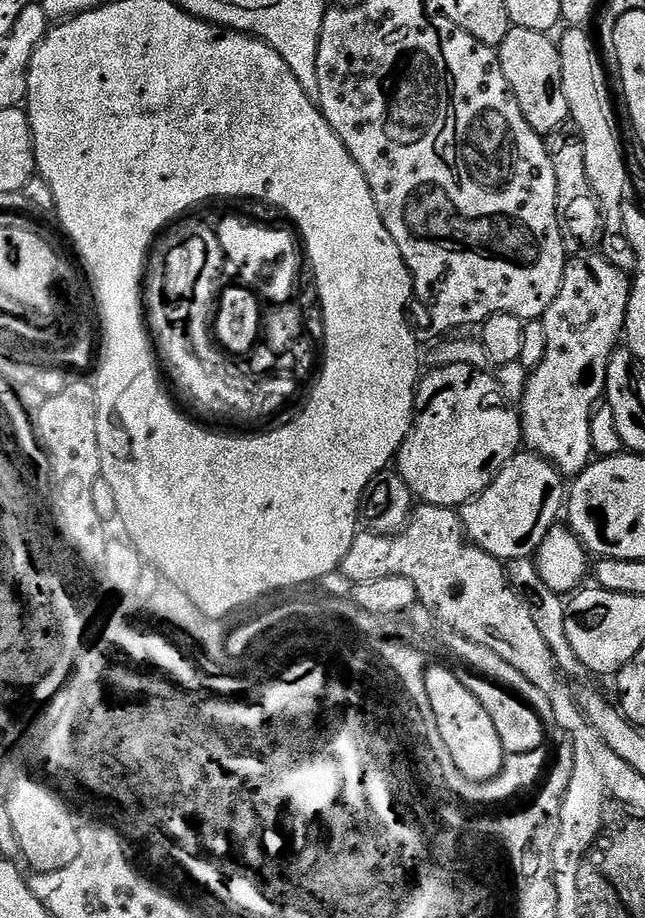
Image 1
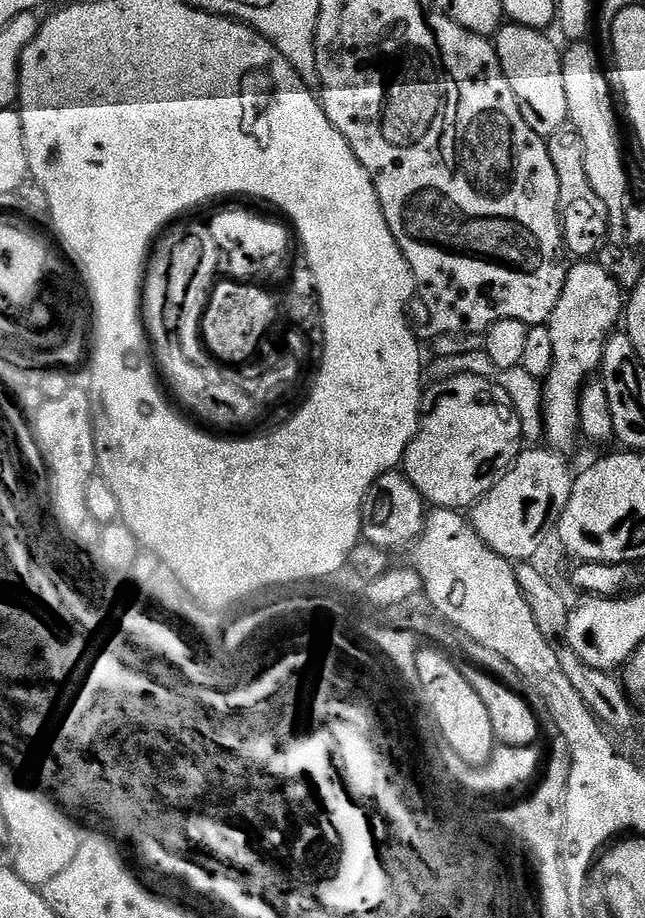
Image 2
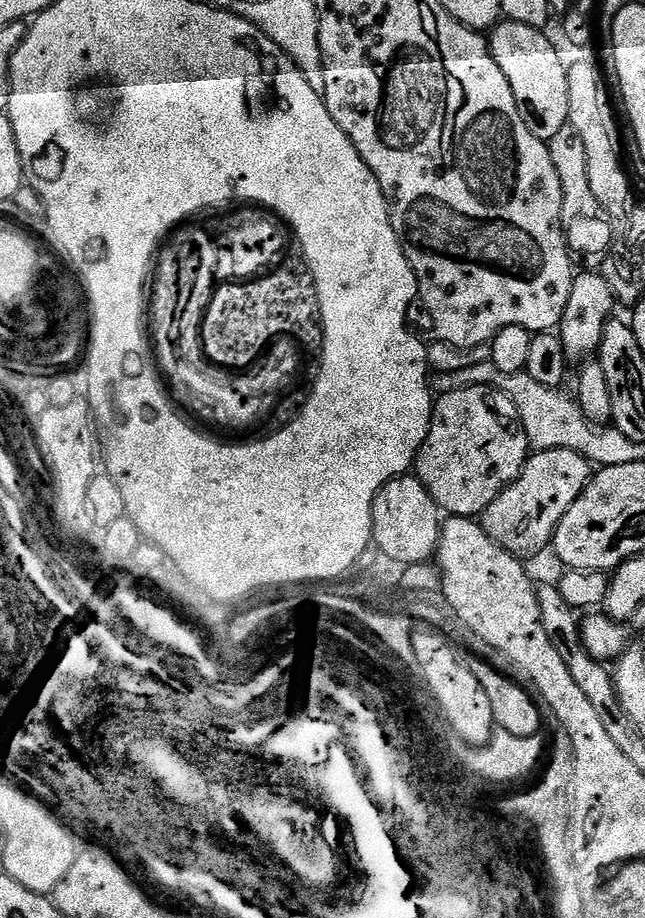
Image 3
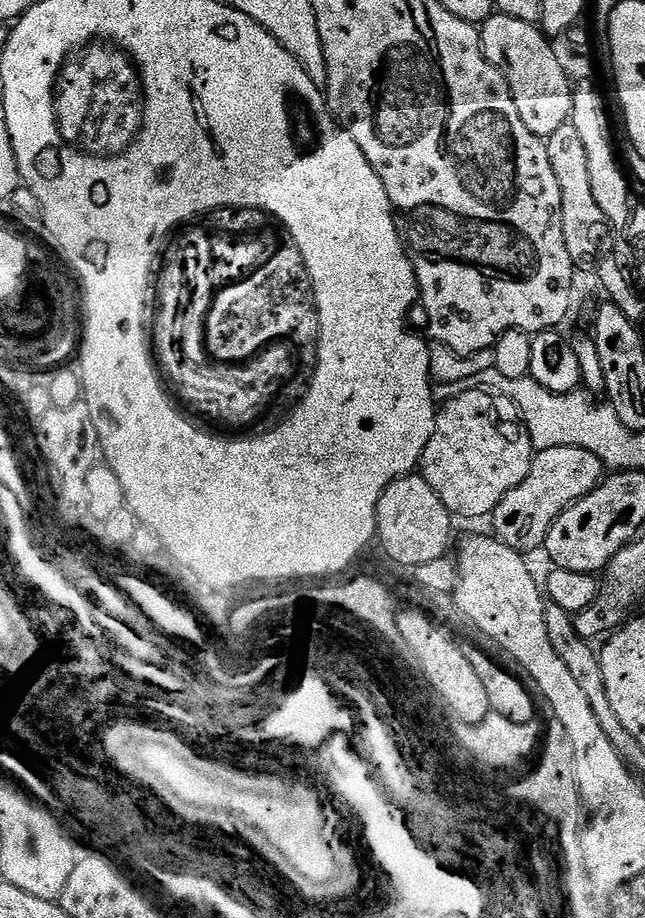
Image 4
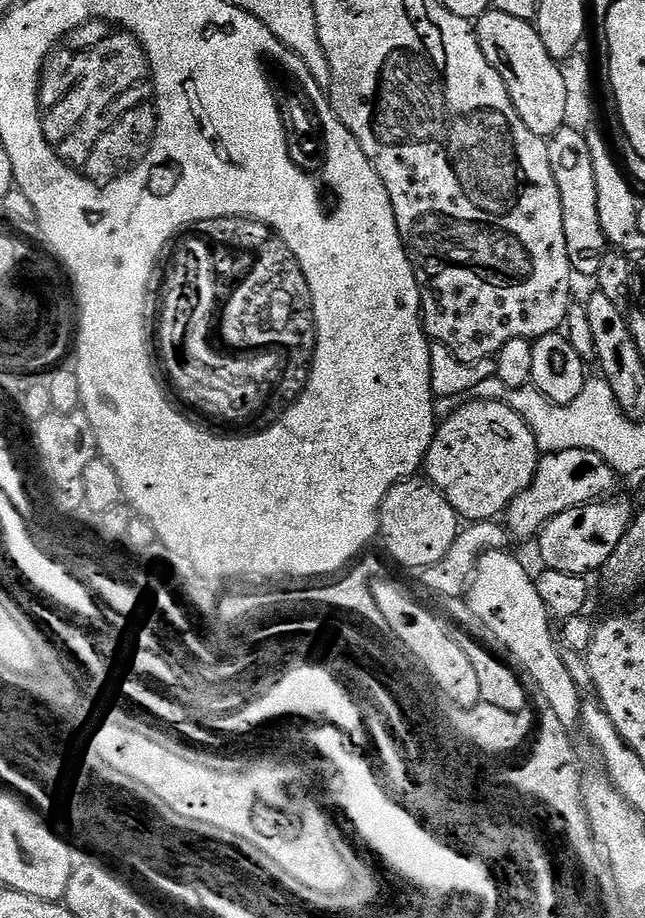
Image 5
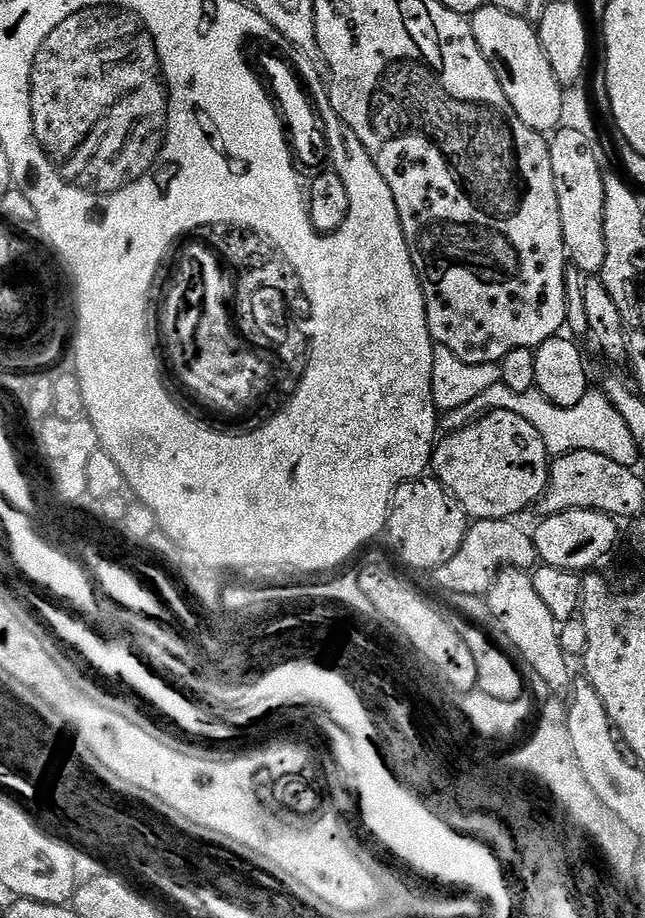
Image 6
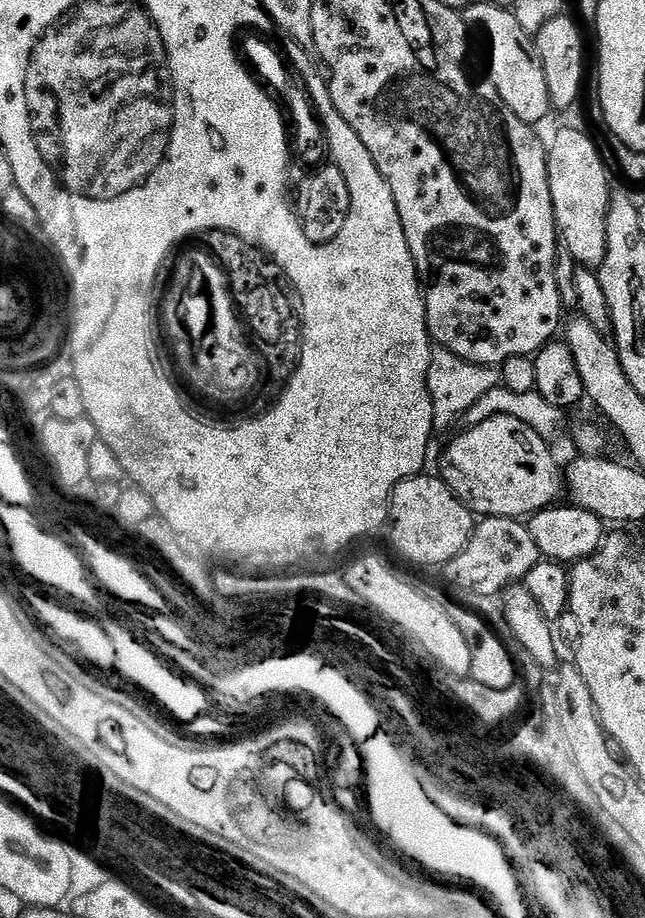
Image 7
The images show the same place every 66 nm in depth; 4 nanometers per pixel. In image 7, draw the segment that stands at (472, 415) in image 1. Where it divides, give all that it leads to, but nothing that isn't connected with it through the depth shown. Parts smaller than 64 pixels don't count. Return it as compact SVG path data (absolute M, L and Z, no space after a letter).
M495 416L473 428L464 428L461 436L456 437L452 445L444 452L444 472L442 479L448 489L459 500L471 508L477 517L510 516L528 518L544 508L553 507L556 500L566 488L566 480L562 468L556 465L556 456L551 452L549 441L544 440L526 422L518 422L518 418Z

